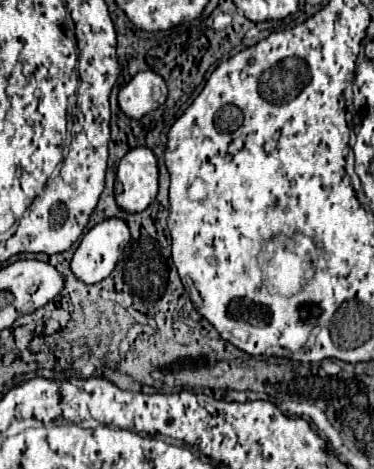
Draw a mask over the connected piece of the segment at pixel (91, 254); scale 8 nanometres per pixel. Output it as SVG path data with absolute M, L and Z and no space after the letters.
M108 218L90 228L72 258L72 272L86 284L98 284L112 274L116 262L130 242L130 228L122 218Z

